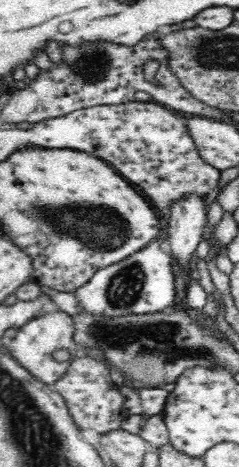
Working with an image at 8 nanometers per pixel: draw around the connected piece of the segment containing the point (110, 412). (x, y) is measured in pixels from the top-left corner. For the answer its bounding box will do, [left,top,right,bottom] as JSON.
[54,356,127,434]

